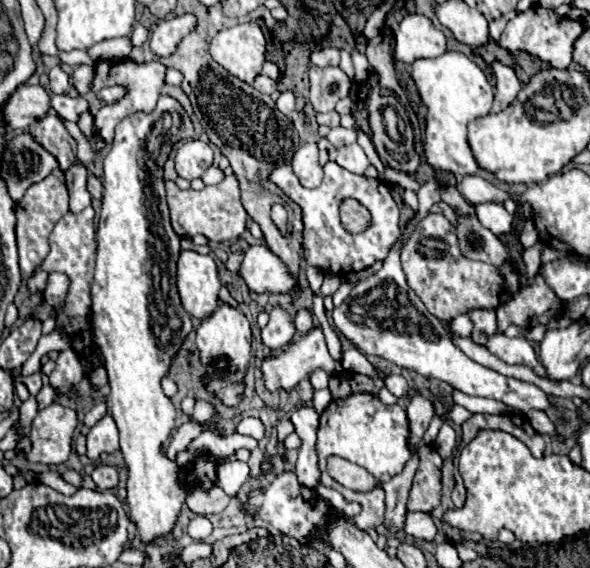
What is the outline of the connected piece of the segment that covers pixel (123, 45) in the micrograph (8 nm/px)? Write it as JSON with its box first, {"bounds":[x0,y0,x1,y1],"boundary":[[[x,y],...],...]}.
{"bounds":[88,37,132,61],"boundary":[[[122,37],[122,39],[108,39],[104,43],[96,43],[96,47],[88,49],[88,55],[94,61],[118,61],[126,59],[130,51],[132,51],[130,39]]]}

